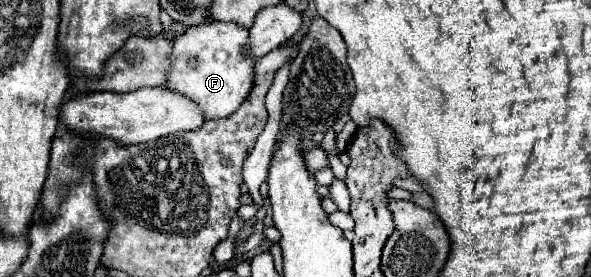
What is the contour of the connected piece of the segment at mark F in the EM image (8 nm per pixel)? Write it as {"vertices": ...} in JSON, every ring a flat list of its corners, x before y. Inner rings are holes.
{"vertices":[[210,22,188,28,172,42,172,70,166,88,192,98,206,118,228,118,254,86,254,62,248,52,248,28]]}

